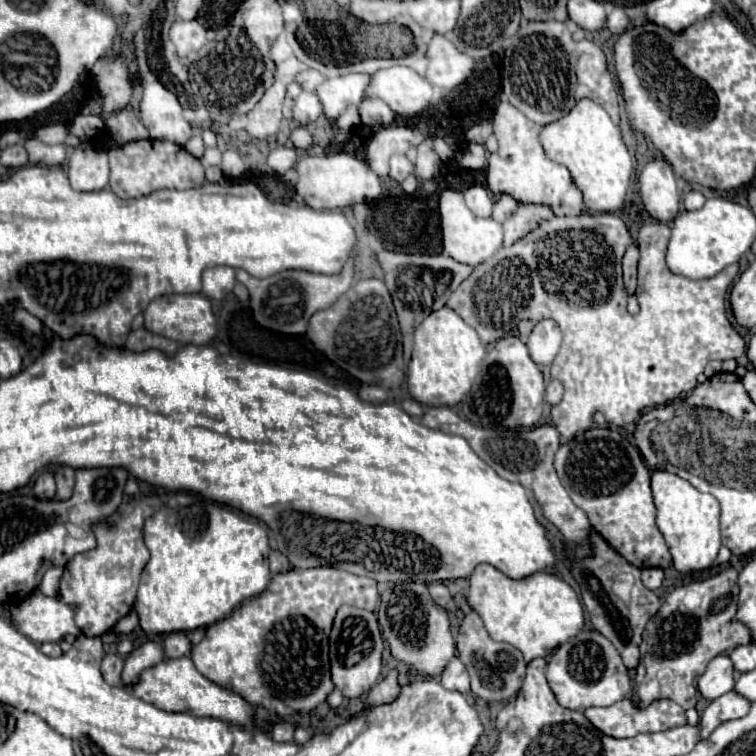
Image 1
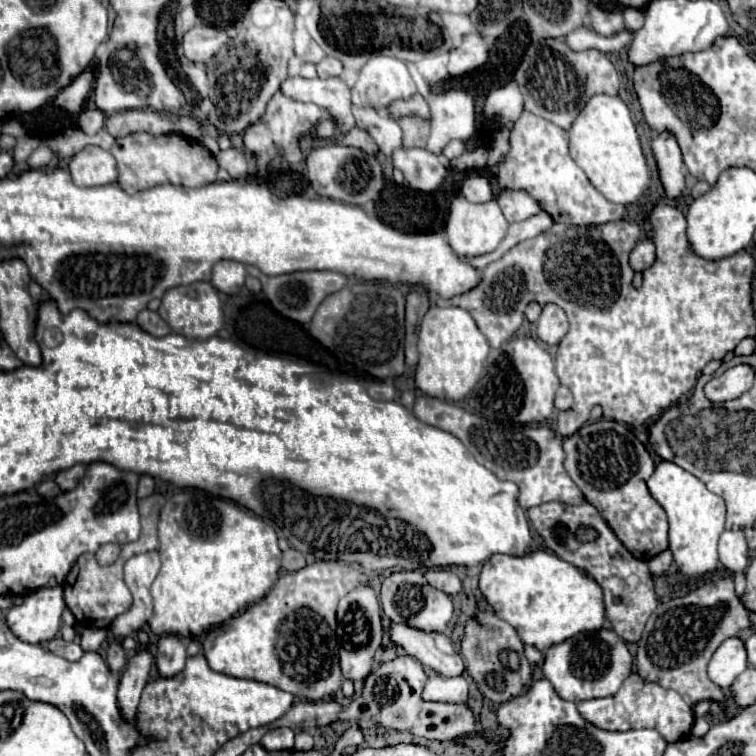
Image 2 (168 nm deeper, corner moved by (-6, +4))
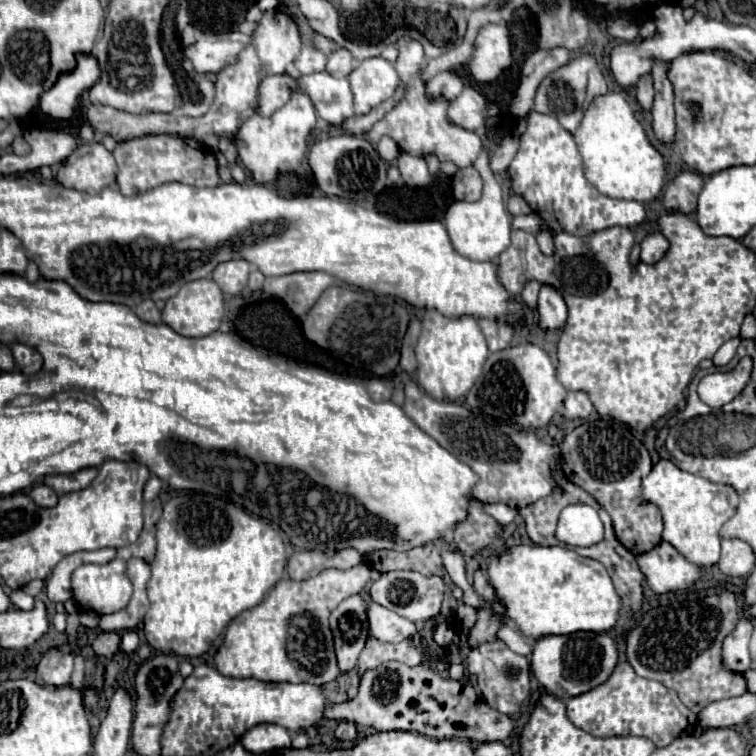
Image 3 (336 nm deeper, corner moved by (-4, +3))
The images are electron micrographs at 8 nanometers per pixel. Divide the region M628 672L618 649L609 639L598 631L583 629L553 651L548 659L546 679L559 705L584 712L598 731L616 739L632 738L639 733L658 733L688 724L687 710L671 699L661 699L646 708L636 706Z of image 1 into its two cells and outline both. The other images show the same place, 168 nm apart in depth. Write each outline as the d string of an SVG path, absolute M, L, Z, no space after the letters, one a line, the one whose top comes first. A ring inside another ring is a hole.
M581 630L557 647L548 659L546 679L559 705L584 712L588 707L609 707L632 697L633 686L629 670L613 643L595 630Z
M629 697L622 699L622 701L617 701L617 703L609 707L588 707L584 711L584 715L604 735L609 735L616 739L628 739L639 735L639 733L658 733L686 725L688 724L686 711L681 707L681 704L675 703L671 699L661 699L658 702L651 703L649 707L640 708L640 706L634 704L632 697Z

